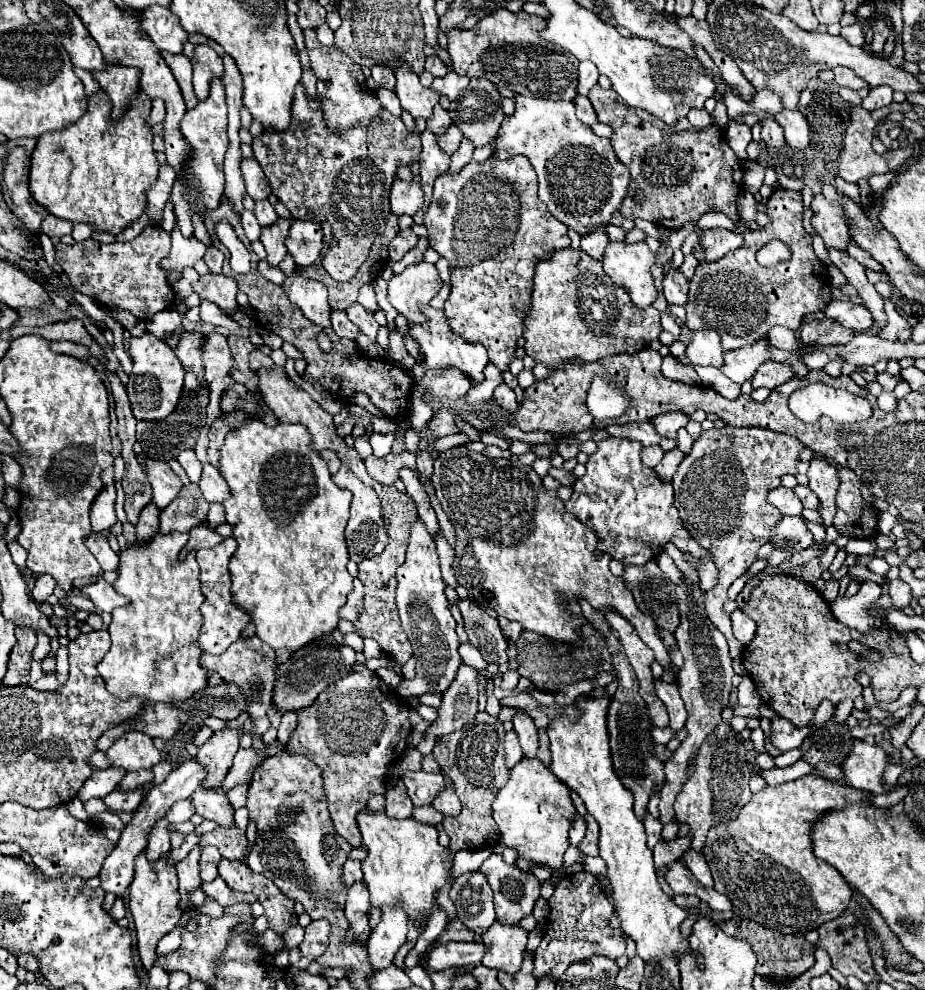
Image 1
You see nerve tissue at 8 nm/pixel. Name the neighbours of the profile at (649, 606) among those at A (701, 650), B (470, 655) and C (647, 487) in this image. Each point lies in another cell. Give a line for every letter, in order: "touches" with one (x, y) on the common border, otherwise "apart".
A: touches (678, 609)
B: apart
C: touches (641, 564)

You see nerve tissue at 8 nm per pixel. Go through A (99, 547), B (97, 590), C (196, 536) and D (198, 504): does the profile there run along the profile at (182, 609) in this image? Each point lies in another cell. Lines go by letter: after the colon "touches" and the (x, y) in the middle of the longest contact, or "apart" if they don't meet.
A: touches (119, 563)
B: touches (123, 595)
C: touches (182, 549)
D: touches (172, 532)

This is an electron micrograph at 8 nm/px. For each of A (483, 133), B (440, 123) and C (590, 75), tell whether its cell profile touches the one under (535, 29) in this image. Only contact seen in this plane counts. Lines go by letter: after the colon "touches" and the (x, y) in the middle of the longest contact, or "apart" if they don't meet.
A: touches (487, 79)
B: apart
C: touches (577, 78)

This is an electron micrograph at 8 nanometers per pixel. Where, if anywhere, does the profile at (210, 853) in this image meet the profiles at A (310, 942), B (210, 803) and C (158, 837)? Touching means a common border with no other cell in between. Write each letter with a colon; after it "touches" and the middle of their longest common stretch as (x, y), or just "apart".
A: apart
B: apart
C: apart

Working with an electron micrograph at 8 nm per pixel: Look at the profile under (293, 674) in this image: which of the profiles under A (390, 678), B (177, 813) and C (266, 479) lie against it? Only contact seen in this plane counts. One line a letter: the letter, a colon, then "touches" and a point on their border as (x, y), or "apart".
A: apart
B: apart
C: touches (305, 644)

